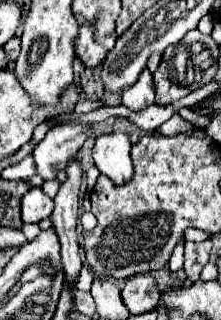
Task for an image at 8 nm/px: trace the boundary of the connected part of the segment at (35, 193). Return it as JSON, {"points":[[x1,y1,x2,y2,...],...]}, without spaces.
{"points":[[32,187,20,201,22,205,22,221,38,223,44,217,52,215,52,199,42,191,42,187]]}

